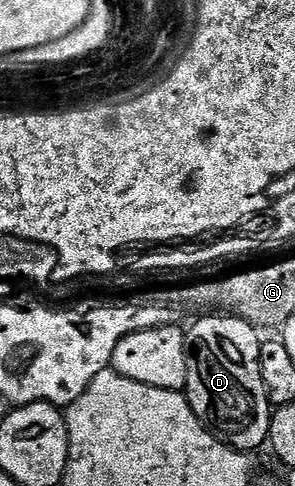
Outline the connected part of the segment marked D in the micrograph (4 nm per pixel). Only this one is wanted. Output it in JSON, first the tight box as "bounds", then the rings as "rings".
{"bounds":[185,314,273,453],"rings":[[[203,314],[185,332],[187,386],[185,395],[197,418],[225,444],[250,453],[268,443],[273,405],[261,378],[260,333],[248,320],[230,314]]]}

